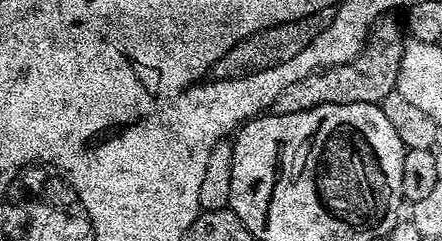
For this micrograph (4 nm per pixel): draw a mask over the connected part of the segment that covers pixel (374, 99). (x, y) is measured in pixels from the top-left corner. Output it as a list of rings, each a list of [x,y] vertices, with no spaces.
[[[391,18],[376,23],[363,49],[349,63],[337,68],[322,69],[303,80],[293,82],[293,86],[285,89],[275,100],[274,114],[289,114],[293,109],[300,112],[322,104],[379,104],[395,91],[405,43],[404,29],[400,25],[399,28]]]

